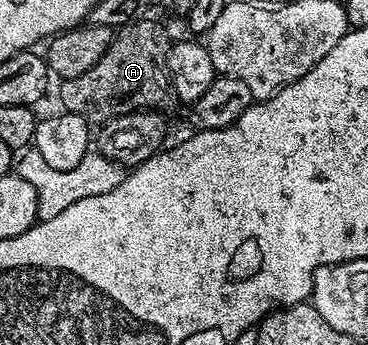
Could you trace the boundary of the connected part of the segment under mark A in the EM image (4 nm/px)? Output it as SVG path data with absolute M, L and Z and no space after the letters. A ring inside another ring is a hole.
M140 19L122 25L114 30L109 51L85 71L85 75L77 75L73 79L63 81L60 84L59 97L63 100L62 108L73 115L81 115L92 126L104 125L106 121L112 121L114 117L120 117L126 113L134 113L141 109L158 110L167 100L172 100L171 80L169 79L169 67L167 66L167 52L171 50L172 42L167 41L167 33L152 19Z

